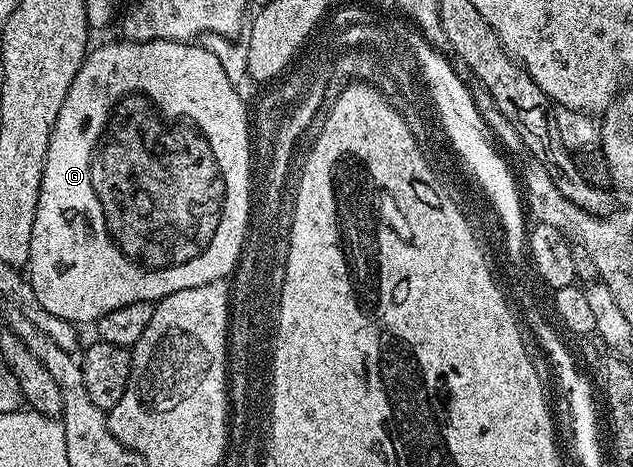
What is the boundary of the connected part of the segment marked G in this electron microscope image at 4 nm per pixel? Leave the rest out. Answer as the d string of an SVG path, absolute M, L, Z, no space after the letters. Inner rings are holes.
M148 39L125 42L106 43L95 51L93 48L80 65L68 95L64 97L64 105L60 105L60 113L50 134L46 164L40 181L40 197L36 201L28 282L36 301L40 301L48 313L64 317L75 325L93 324L104 317L104 313L132 305L136 301L157 301L173 291L192 289L196 285L233 276L250 221L252 119L248 114L247 100L241 99L229 83L220 59L194 41Z

